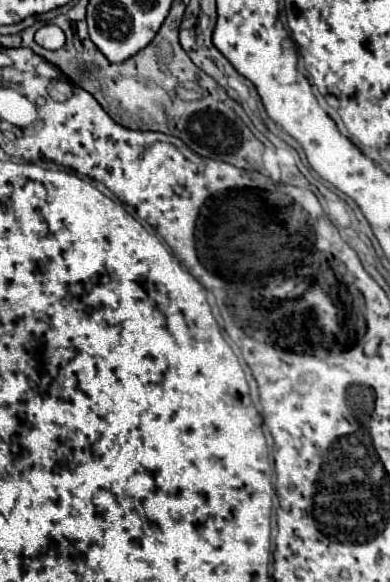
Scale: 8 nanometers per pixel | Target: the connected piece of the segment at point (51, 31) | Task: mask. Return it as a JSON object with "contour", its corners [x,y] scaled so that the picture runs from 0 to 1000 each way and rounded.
{"contour":[[[123,41],[123,45],[108,45],[97,55],[92,55],[92,72],[118,82],[118,86],[149,86],[164,79],[164,55],[138,45],[138,41]]]}

